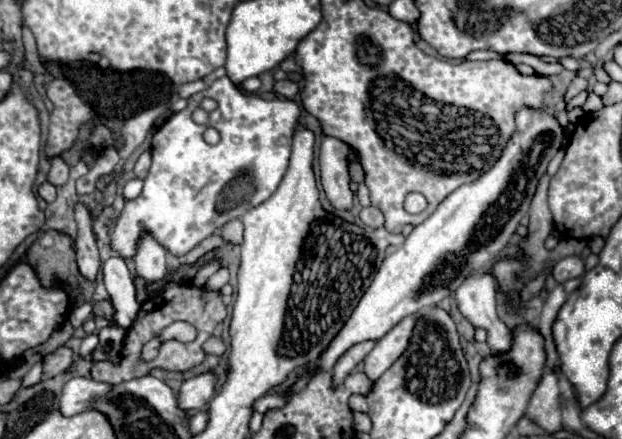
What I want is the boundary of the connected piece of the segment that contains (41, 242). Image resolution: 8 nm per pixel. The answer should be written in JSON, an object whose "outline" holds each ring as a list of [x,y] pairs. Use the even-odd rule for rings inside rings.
{"outline":[[[41,232],[27,250],[25,260],[33,266],[43,286],[51,286],[57,278],[65,278],[67,282],[83,280],[75,264],[75,242],[63,232]]]}

